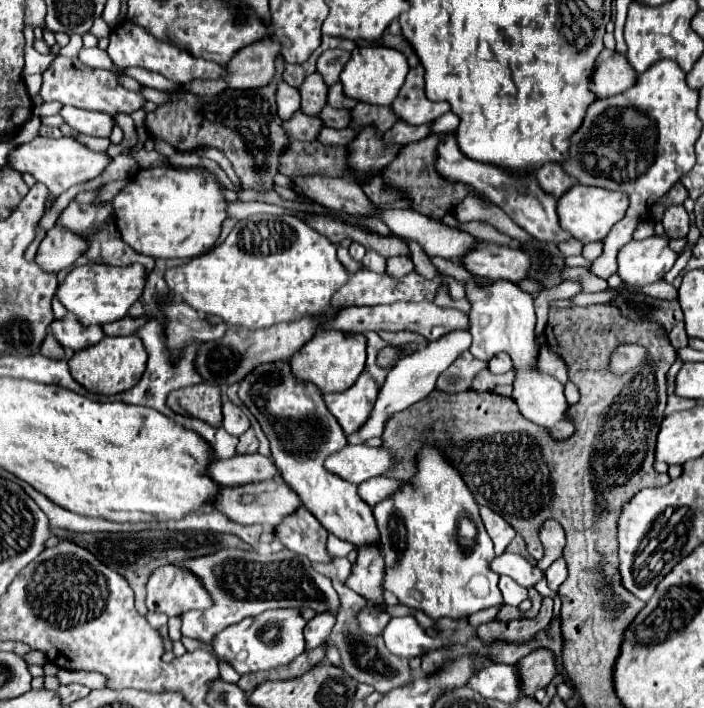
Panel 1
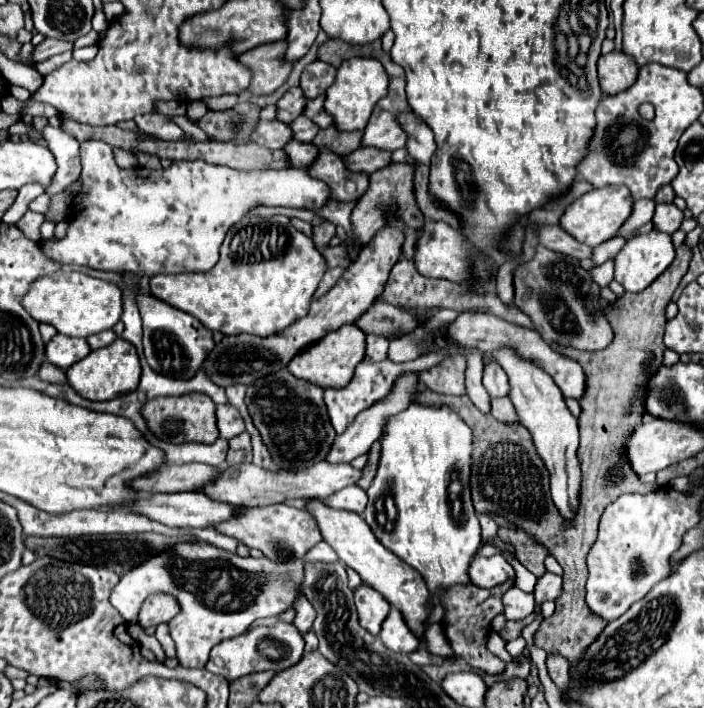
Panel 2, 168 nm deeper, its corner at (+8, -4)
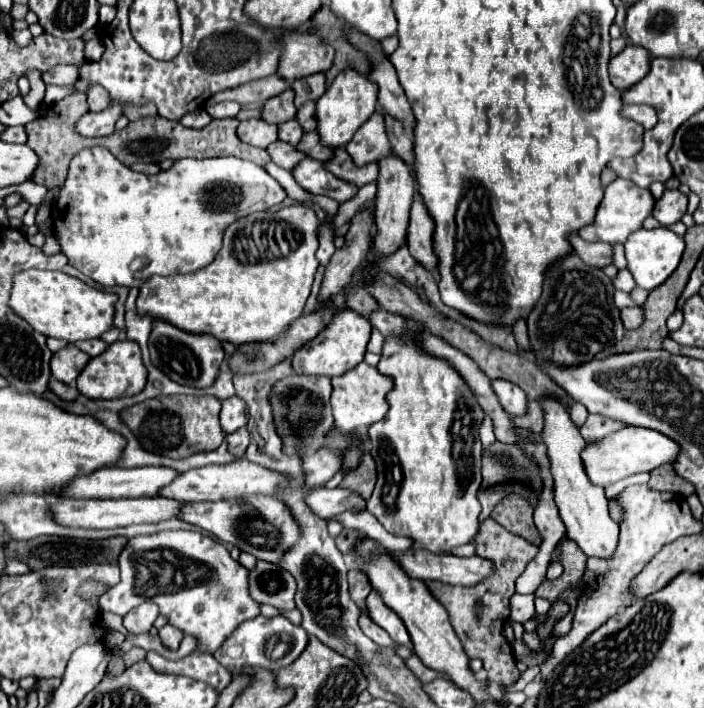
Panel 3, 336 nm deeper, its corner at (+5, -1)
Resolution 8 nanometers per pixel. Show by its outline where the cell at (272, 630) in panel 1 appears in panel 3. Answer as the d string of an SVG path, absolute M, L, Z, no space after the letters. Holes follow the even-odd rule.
M260 615L252 620L242 622L234 634L228 636L224 646L214 654L214 658L232 674L242 674L244 668L266 668L266 670L280 670L284 666L290 666L306 648L308 634L304 628L294 626L288 618L276 616L265 618Z

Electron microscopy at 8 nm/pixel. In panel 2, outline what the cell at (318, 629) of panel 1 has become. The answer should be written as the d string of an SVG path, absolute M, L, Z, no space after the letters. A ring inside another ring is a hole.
M305 595L297 597L297 607L293 607L293 609L295 609L293 625L295 625L301 633L309 631L311 625L313 625L313 619L315 619L315 609L309 605L309 601L305 599Z

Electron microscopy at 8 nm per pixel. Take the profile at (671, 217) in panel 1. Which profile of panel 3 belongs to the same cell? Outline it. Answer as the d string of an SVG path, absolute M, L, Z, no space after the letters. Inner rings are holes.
M666 190L664 196L656 202L652 216L662 224L662 226L672 226L676 224L684 214L686 214L686 204L688 198L680 194L678 190Z

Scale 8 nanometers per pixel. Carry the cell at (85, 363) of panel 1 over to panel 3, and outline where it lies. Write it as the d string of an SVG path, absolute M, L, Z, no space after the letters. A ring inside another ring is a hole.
M118 340L106 348L104 354L92 358L86 368L76 378L78 392L96 400L96 398L122 398L138 394L146 384L146 368L142 364L140 346L132 340Z

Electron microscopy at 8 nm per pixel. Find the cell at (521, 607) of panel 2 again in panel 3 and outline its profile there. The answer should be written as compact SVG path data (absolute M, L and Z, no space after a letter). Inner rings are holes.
M514 594L510 598L510 620L526 622L534 616L534 594Z

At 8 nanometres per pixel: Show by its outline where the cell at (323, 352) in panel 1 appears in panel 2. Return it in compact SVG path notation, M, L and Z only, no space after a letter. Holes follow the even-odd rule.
M343 325L337 331L331 331L329 335L325 335L321 341L309 345L307 349L303 349L301 353L297 353L297 357L293 357L289 361L289 371L299 377L305 379L309 383L315 383L323 389L327 387L343 387L351 381L355 365L365 357L365 333L355 325Z

